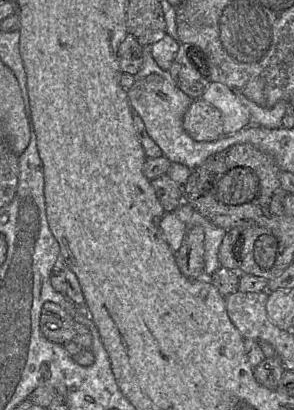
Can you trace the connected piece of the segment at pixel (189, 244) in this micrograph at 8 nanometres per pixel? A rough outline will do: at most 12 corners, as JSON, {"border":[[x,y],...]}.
{"border":[[187,230],[175,252],[187,278],[204,273],[204,233]]}

